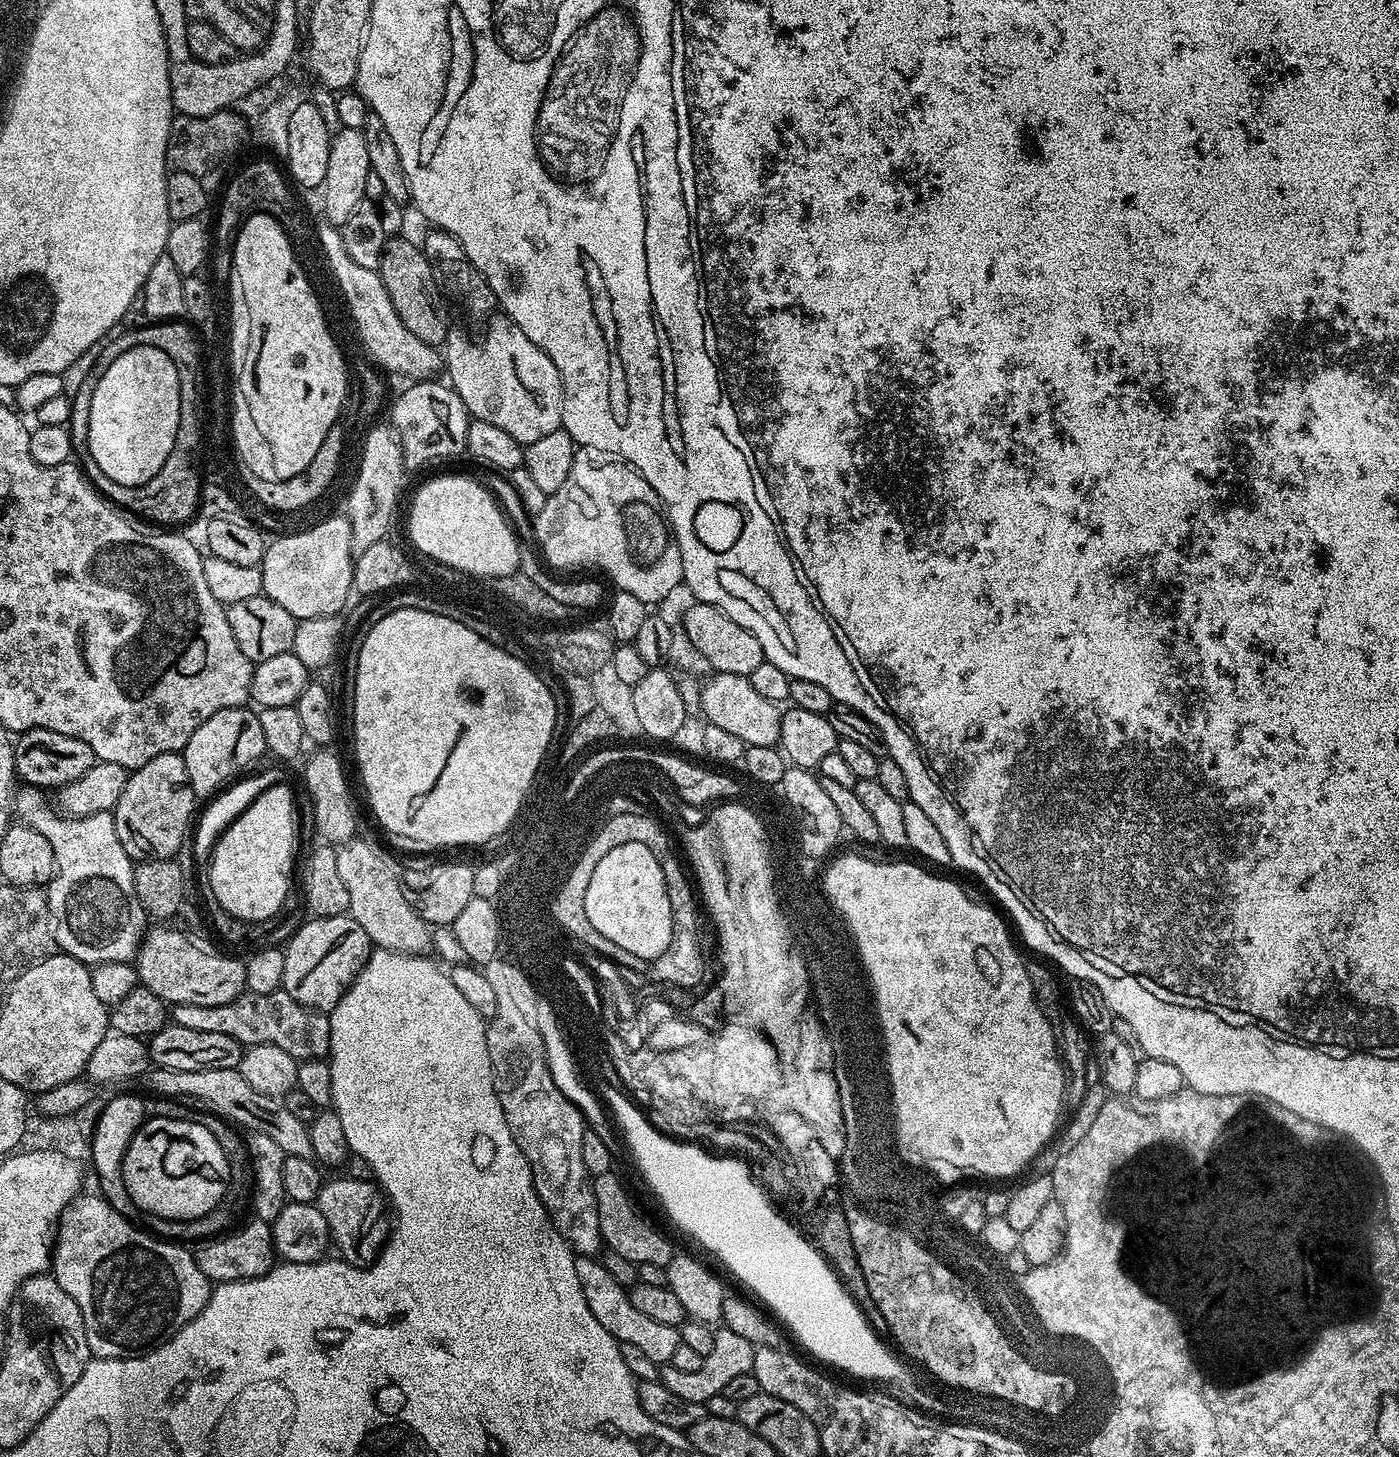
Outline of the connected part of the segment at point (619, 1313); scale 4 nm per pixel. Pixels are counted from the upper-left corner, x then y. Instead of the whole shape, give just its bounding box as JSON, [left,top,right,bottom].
[576,1256,681,1366]

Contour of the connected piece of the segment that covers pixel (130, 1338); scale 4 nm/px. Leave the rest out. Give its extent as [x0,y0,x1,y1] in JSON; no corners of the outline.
[50,1194,214,1360]

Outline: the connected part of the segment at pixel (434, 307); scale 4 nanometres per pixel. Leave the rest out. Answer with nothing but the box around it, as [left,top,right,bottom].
[378,239,449,346]

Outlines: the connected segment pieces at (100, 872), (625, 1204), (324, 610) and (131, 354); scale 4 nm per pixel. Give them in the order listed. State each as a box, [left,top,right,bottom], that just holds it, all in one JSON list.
[[14,787,146,966],[592,1171,674,1269],[260,520,354,622],[88,346,180,482]]

